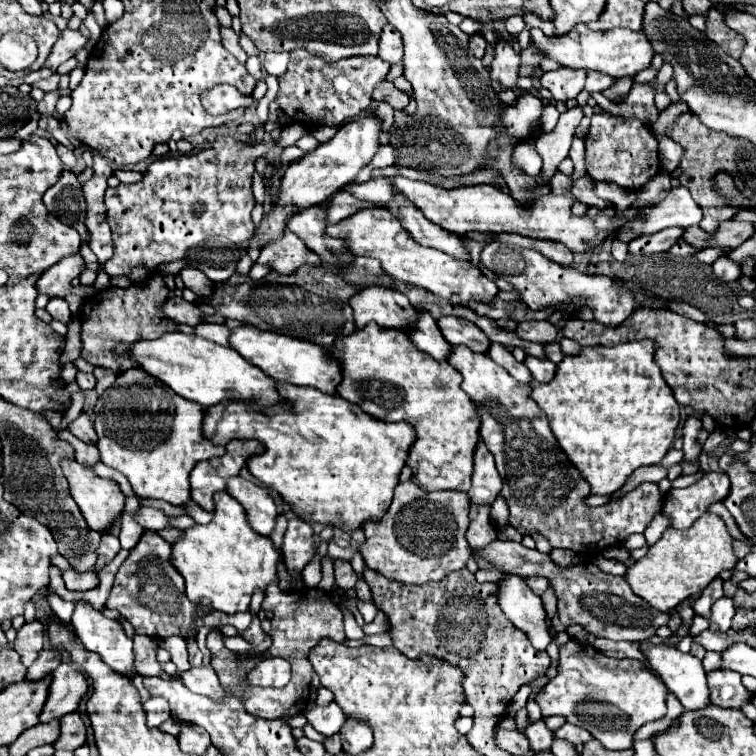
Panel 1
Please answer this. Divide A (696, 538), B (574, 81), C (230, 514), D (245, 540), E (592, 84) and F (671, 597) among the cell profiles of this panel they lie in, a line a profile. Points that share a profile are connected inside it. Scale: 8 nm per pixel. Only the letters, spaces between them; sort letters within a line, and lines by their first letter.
A F
B
C D
E

